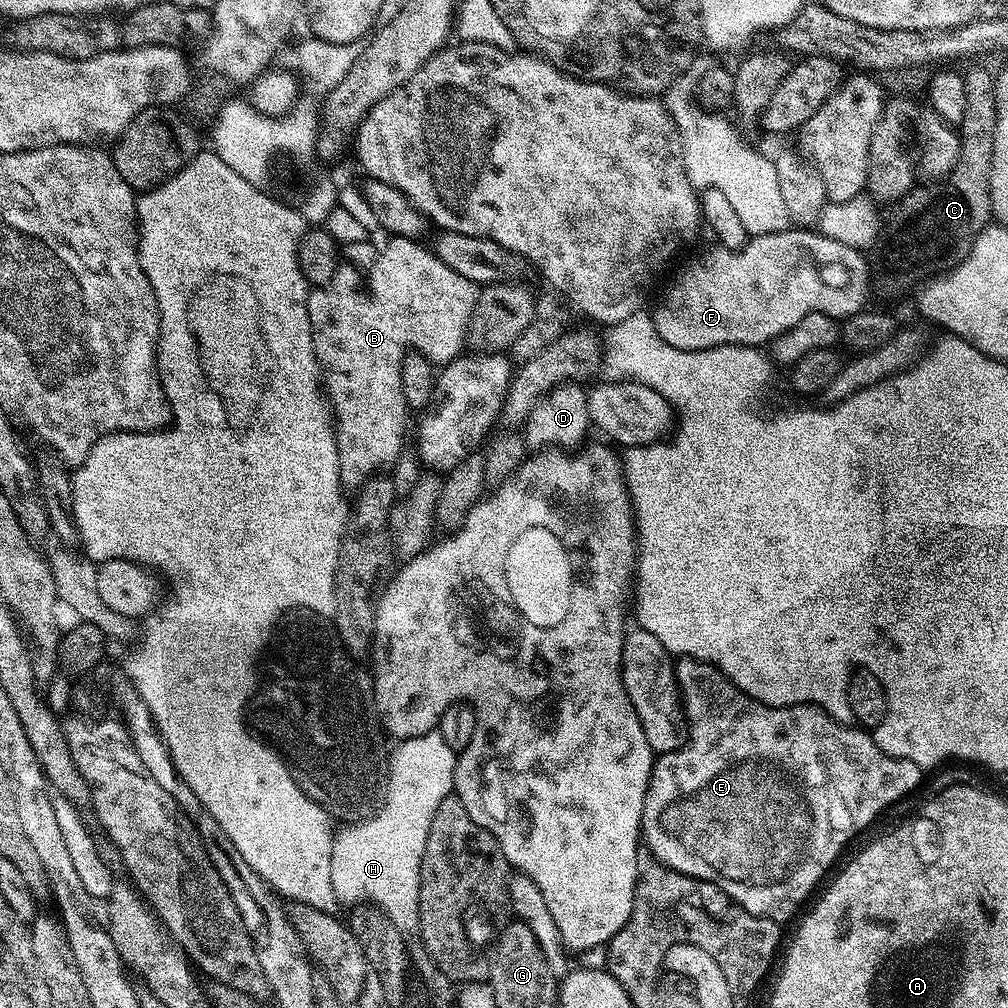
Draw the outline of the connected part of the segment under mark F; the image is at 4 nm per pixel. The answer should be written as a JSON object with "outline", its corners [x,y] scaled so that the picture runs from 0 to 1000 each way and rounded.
{"outline":[[[786,224],[777,230],[768,232],[756,232],[740,238],[739,242],[733,247],[722,247],[715,244],[702,246],[695,254],[690,254],[671,275],[667,278],[667,283],[659,290],[659,302],[655,302],[651,307],[646,307],[646,313],[650,316],[651,326],[657,335],[665,343],[673,347],[700,347],[701,345],[711,345],[721,341],[744,341],[747,343],[758,343],[768,337],[775,330],[783,328],[785,324],[792,322],[794,316],[799,315],[800,312],[814,310],[826,315],[840,315],[848,310],[858,309],[861,298],[861,282],[863,286],[863,262],[859,257],[858,251],[851,246],[844,246],[827,236],[815,233],[812,228],[799,228],[794,224]]]}

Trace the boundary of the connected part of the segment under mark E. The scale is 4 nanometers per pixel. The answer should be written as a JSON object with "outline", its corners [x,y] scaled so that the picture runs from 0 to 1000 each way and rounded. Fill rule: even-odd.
{"outline":[[[698,683],[688,685],[681,685],[677,688],[678,713],[681,715],[681,733],[679,738],[668,746],[657,746],[650,751],[647,759],[647,770],[643,773],[643,787],[639,793],[639,803],[637,804],[637,815],[635,816],[635,824],[637,826],[638,836],[643,837],[642,844],[654,854],[655,857],[661,858],[663,861],[673,863],[682,869],[688,869],[693,873],[702,873],[705,877],[711,877],[717,885],[725,890],[730,897],[734,897],[742,906],[746,901],[778,901],[778,893],[774,893],[774,889],[786,889],[786,885],[798,885],[798,881],[802,881],[802,877],[807,877],[810,881],[819,871],[818,867],[813,865],[813,861],[824,864],[828,858],[827,855],[837,841],[837,837],[841,836],[845,829],[849,829],[872,806],[877,806],[884,800],[888,794],[896,792],[900,786],[905,786],[913,778],[913,770],[915,763],[907,756],[903,756],[899,752],[879,752],[876,746],[873,750],[865,750],[865,744],[859,744],[859,732],[862,727],[860,725],[849,730],[815,730],[813,726],[810,726],[810,699],[809,698],[786,698],[782,702],[762,701],[762,710],[764,710],[764,718],[766,718],[766,728],[764,730],[756,730],[756,724],[748,724],[750,728],[746,728],[746,724],[742,724],[742,718],[738,718],[736,724],[728,724],[726,722],[726,714],[724,708],[720,712],[718,706],[712,706],[712,702],[708,702],[708,698],[704,698],[702,688],[698,687]],[[837,758],[873,758],[873,762],[837,762]],[[778,766],[782,766],[782,770],[790,770],[790,774],[794,774],[794,778],[798,778],[798,782],[802,782],[802,786],[782,786],[782,794],[786,794],[786,790],[790,790],[790,794],[786,794],[786,798],[806,798],[806,810],[810,810],[810,821],[746,821],[746,790],[778,790]],[[718,873],[738,873],[738,877],[718,877]]]}

